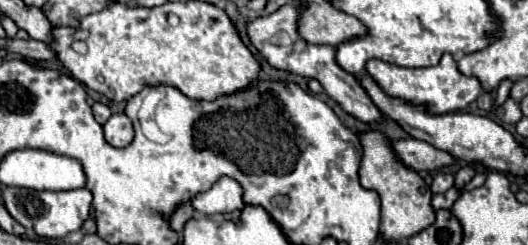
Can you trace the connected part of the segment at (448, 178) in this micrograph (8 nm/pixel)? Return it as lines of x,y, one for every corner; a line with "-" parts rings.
438,173
432,181
432,191
434,193
446,193
450,187
454,187
454,175
450,173

